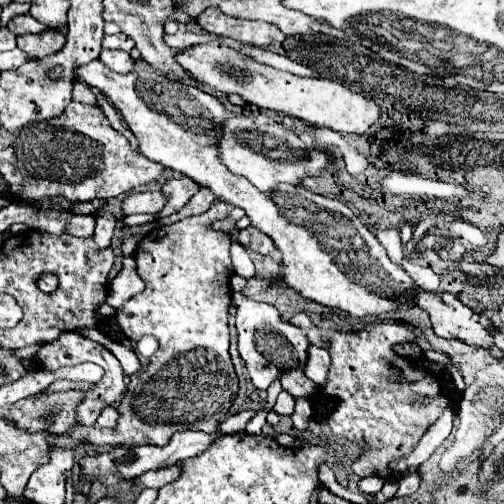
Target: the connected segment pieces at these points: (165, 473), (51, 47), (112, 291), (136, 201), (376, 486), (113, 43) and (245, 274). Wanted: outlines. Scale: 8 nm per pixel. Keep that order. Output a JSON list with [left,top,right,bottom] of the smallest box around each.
[[133,466,179,488],[17,30,65,58],[107,258,143,310],[123,192,165,214],[359,476,385,492],[103,34,135,52],[231,242,255,278]]

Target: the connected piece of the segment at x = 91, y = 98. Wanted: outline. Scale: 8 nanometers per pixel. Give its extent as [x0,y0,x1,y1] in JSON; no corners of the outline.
[73,80,97,104]

